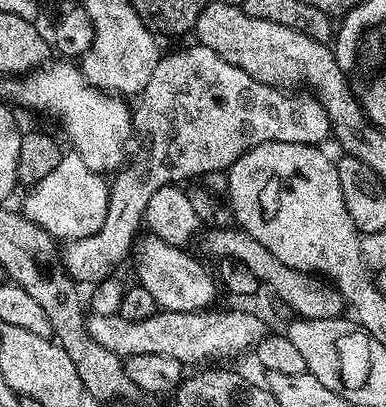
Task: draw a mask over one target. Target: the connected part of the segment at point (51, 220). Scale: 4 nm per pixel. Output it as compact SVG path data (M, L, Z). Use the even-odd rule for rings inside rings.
M75 151L69 153L68 157L67 154L60 156L59 162L32 184L36 185L32 187L31 194L24 199L23 206L21 206L24 217L37 223L37 227L41 227L48 235L63 243L76 241L83 236L92 236L98 231L105 221L109 186L108 178L104 174L90 170Z

